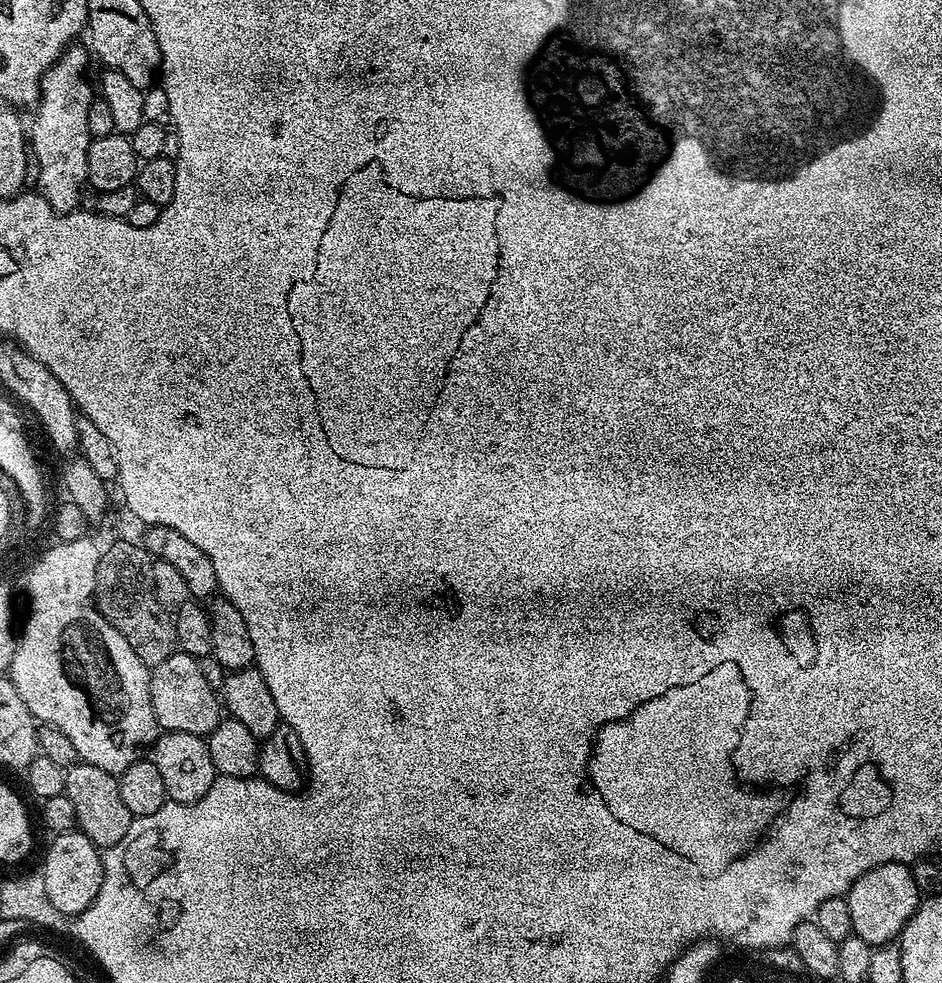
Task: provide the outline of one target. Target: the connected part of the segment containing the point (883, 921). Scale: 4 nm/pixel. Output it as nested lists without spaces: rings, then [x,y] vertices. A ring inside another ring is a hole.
[[[885,862],[876,868],[870,868],[858,878],[847,892],[850,906],[852,935],[862,938],[862,942],[879,946],[893,943],[903,932],[908,919],[920,906],[922,893],[914,882],[911,867],[904,862]]]

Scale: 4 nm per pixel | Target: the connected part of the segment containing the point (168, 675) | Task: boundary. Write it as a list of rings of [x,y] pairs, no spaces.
[[[175,651],[166,662],[155,665],[150,672],[150,698],[154,718],[165,732],[181,732],[207,738],[222,719],[222,700],[212,689],[206,673],[200,669],[201,661],[185,652]]]

